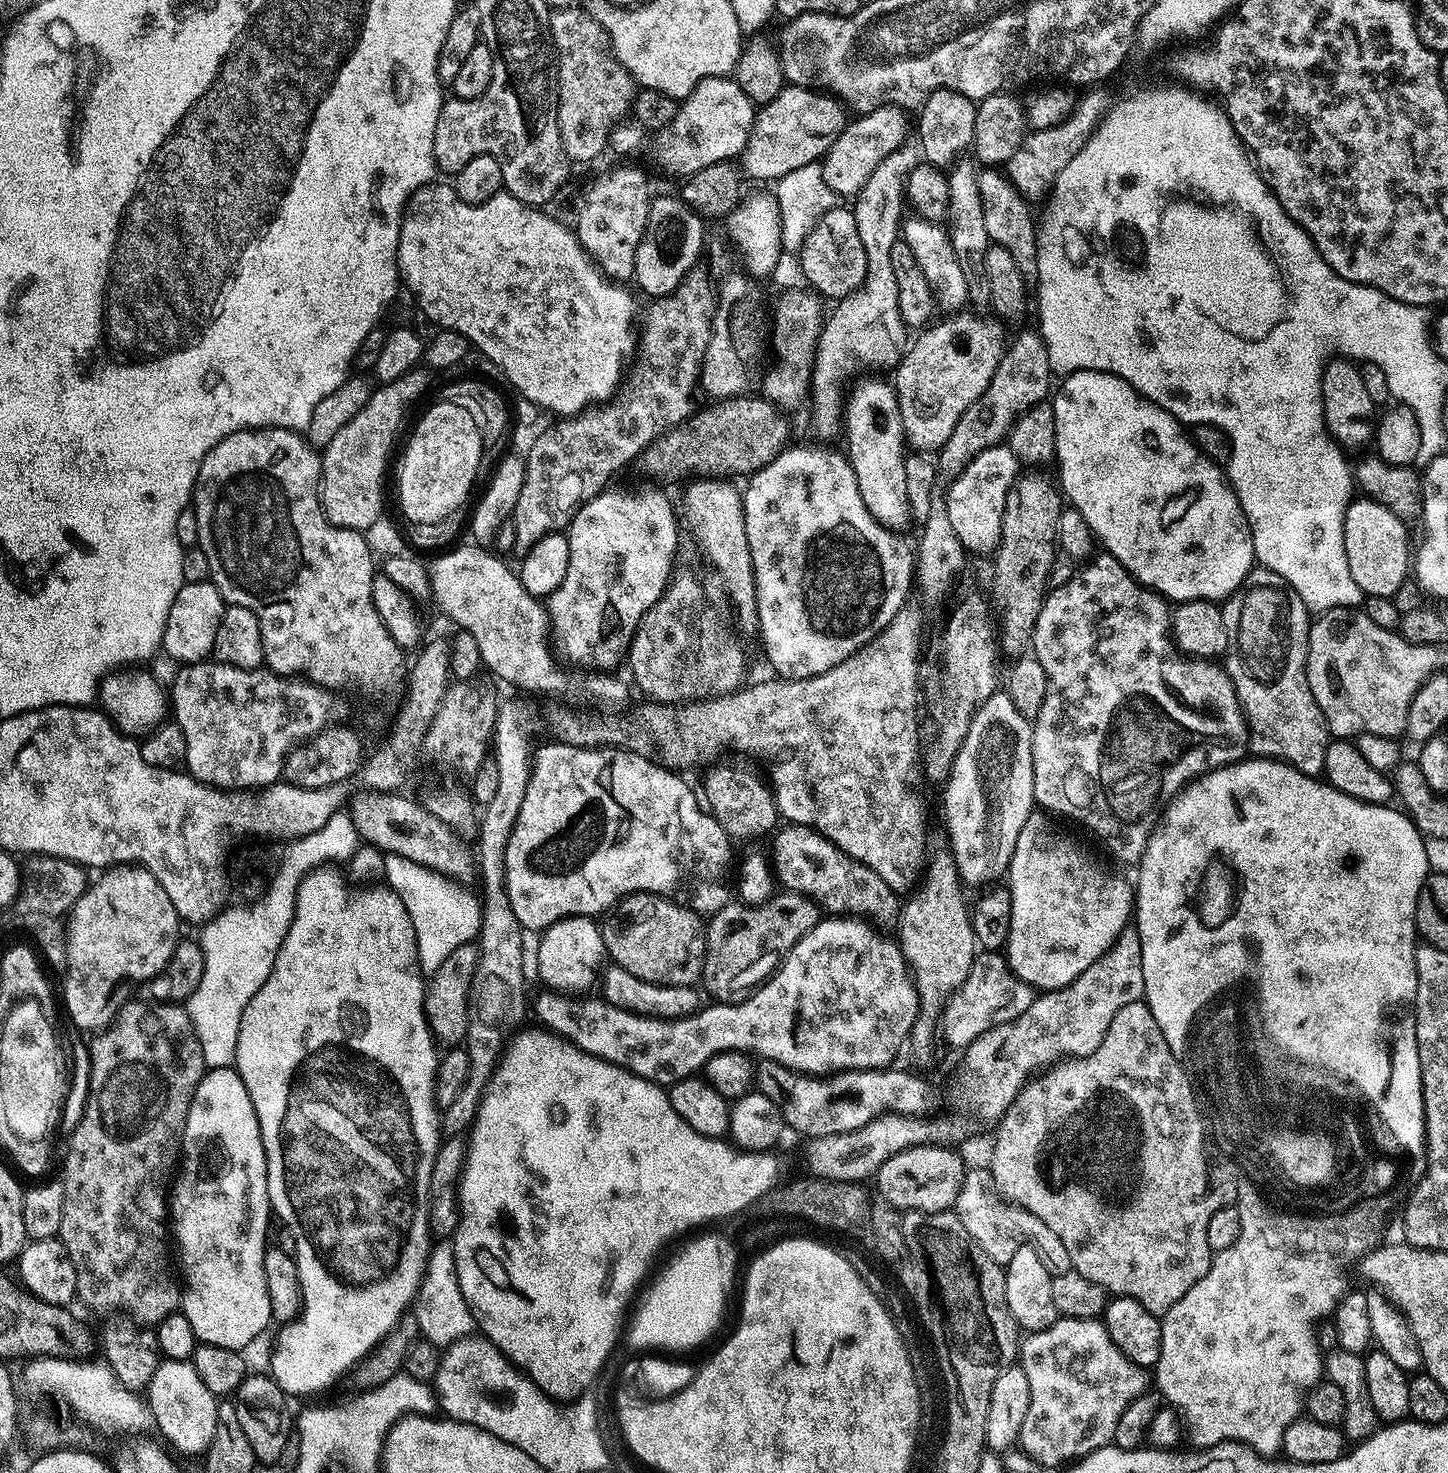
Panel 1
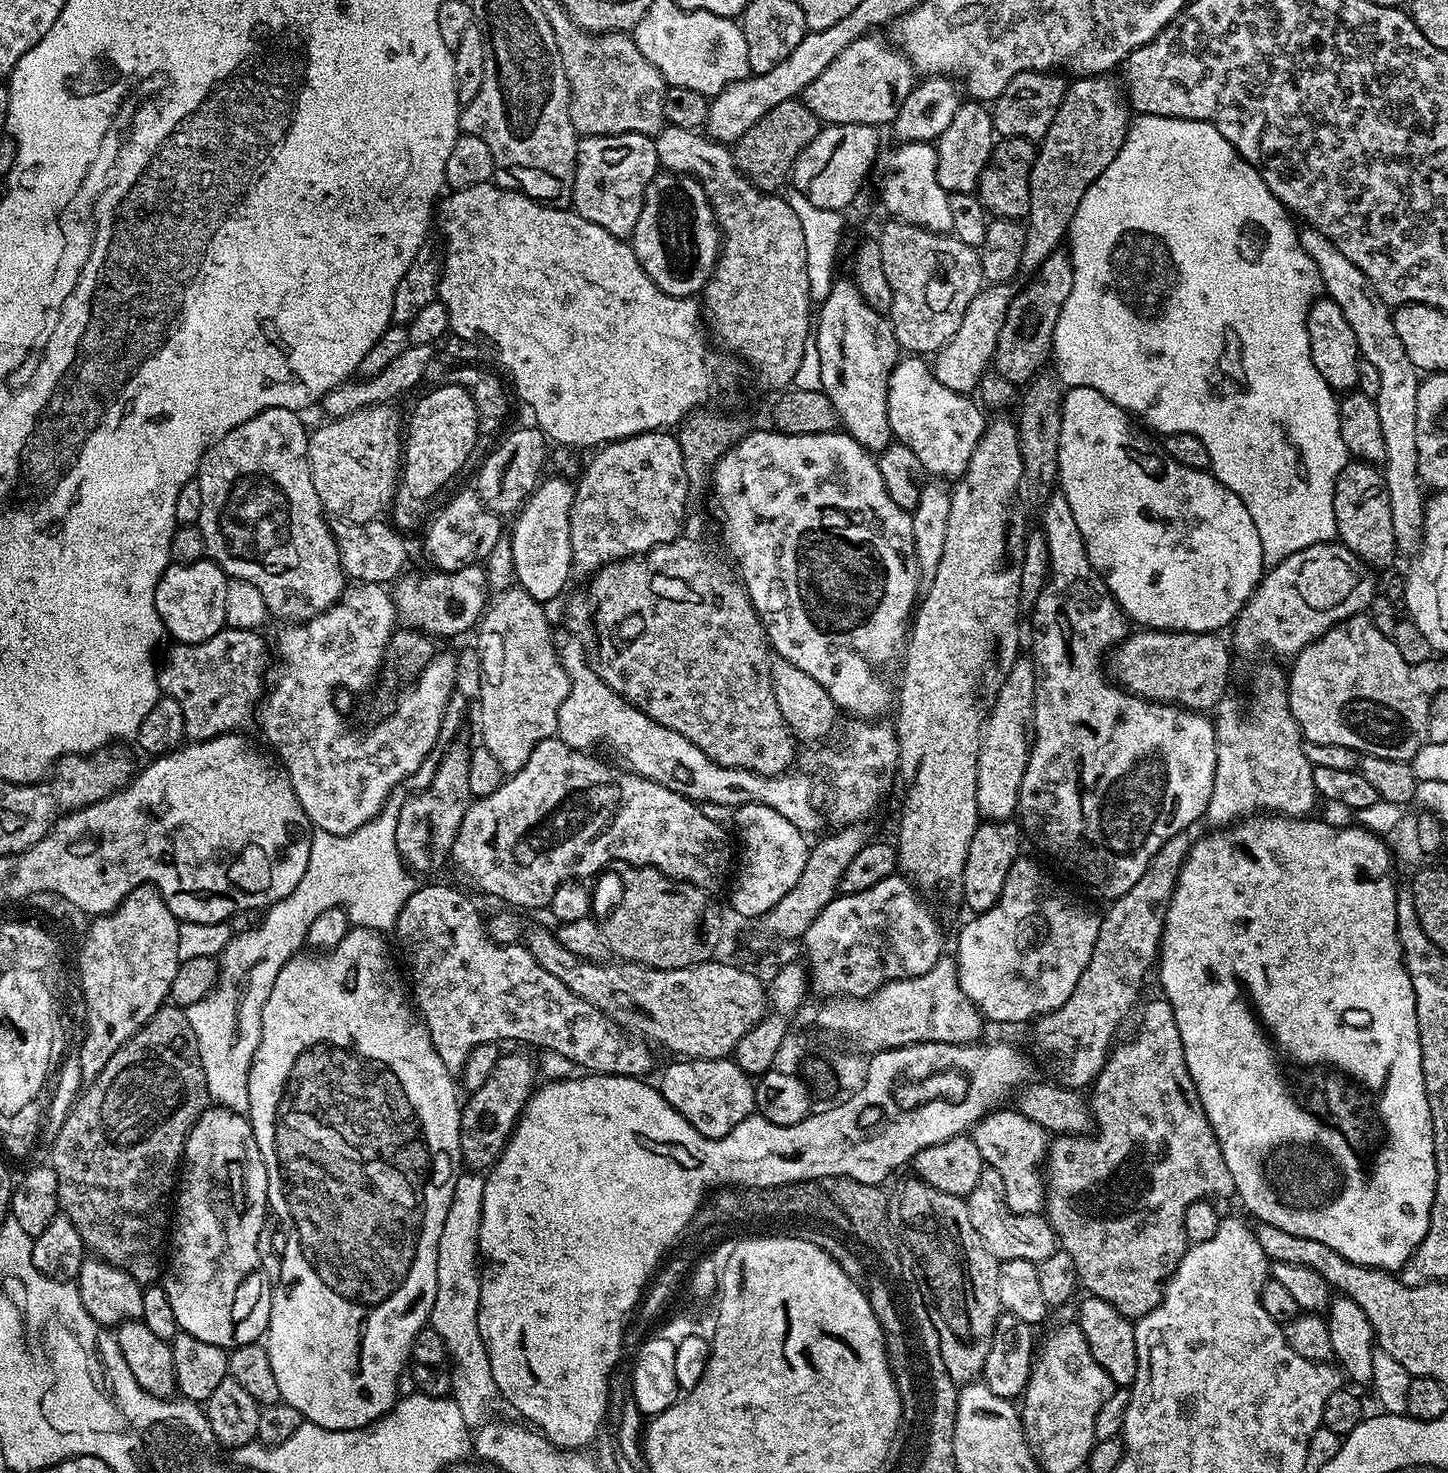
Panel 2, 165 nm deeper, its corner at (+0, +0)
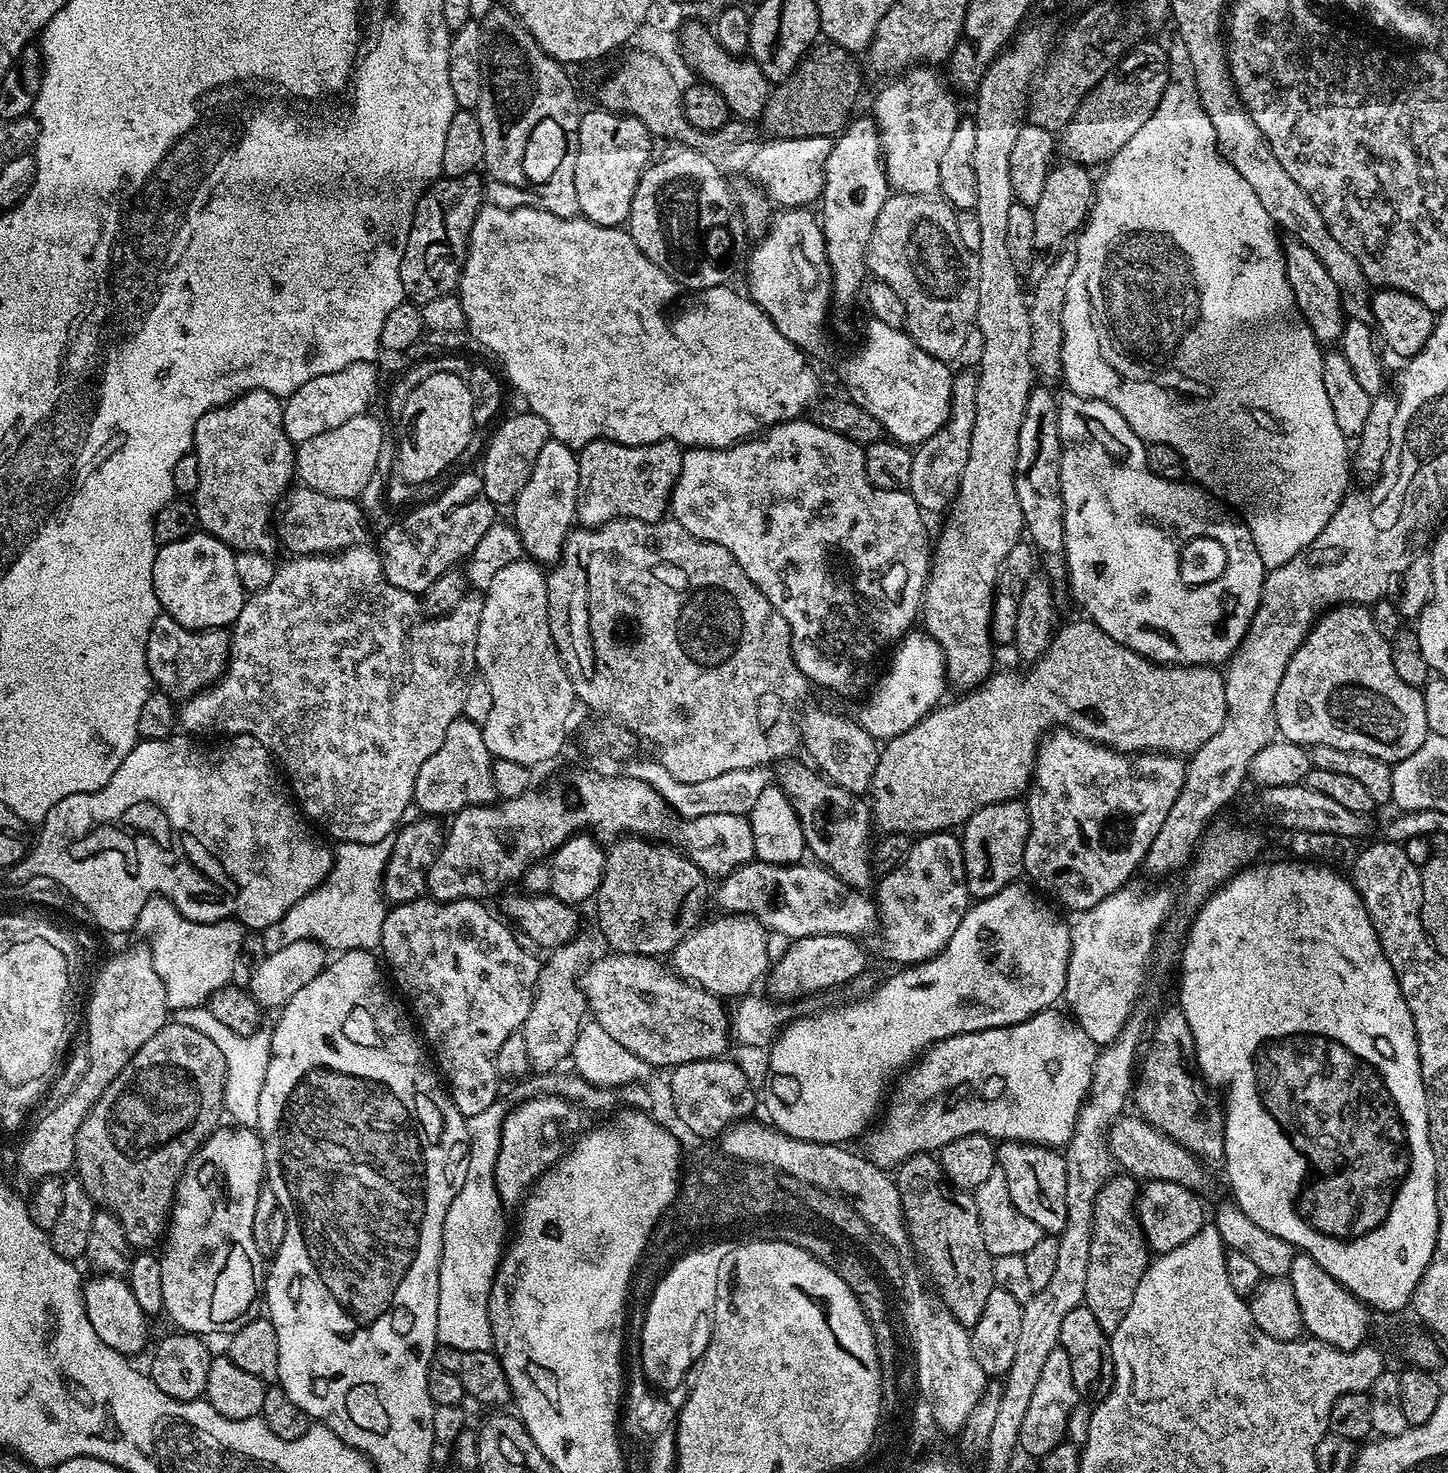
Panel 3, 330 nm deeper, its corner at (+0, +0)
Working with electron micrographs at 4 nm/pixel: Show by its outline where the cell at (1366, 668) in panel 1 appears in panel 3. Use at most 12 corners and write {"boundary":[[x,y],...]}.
{"boundary":[[1359,604],[1329,607],[1274,698],[1285,741],[1410,758],[1421,689]]}

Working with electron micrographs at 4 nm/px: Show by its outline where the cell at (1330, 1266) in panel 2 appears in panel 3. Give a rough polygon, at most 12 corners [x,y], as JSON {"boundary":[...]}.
{"boundary":[[1139,1114],[1109,1125],[1112,1159],[1140,1182],[1211,1186],[1195,1156]]}

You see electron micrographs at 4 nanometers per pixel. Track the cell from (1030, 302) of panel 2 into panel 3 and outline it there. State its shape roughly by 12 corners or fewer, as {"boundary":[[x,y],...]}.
{"boundary":[[1075,162],[1049,168],[1032,209],[1037,253],[1085,227],[1094,179]]}

